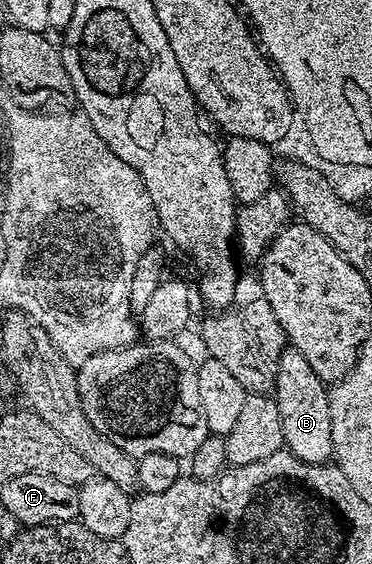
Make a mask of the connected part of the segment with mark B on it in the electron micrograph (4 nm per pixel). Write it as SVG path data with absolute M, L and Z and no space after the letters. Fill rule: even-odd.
M292 347L276 358L272 396L280 407L280 423L284 427L284 445L292 455L309 465L324 465L333 458L332 411L327 382L312 371L308 359Z

